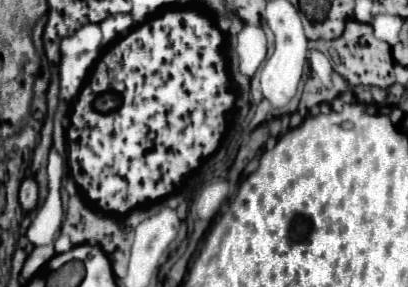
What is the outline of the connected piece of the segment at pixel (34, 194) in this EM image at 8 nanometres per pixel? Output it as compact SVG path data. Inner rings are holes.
M29 176L29 178L23 180L21 190L19 190L19 202L21 202L23 210L25 210L25 212L35 210L35 206L37 206L37 198L39 198L39 186L37 186L35 178Z

